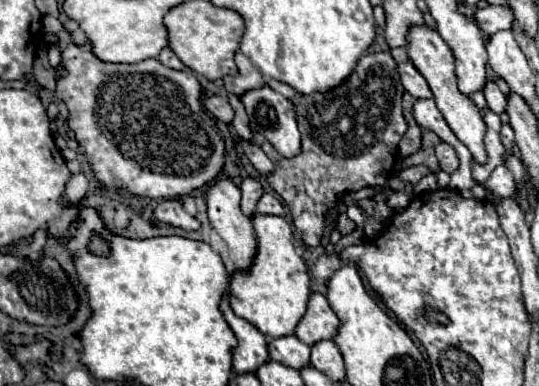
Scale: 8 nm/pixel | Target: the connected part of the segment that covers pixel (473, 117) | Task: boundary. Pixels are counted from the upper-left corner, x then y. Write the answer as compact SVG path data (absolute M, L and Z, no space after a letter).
M413 24L407 32L407 54L409 54L409 60L413 62L413 66L427 80L427 84L433 92L435 104L437 104L439 112L443 114L443 118L447 120L447 124L451 126L451 130L455 132L455 136L471 150L471 154L477 162L487 162L487 154L485 154L485 148L483 148L485 122L483 122L483 116L479 114L477 106L473 104L473 100L457 90L455 62L453 62L451 48L445 44L445 40L439 36L437 30L429 28L427 24Z

